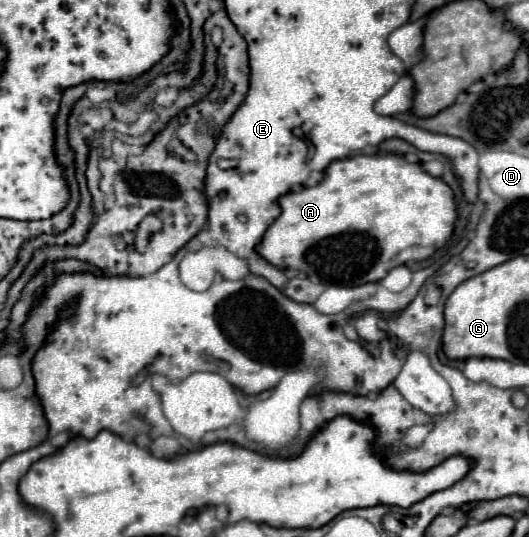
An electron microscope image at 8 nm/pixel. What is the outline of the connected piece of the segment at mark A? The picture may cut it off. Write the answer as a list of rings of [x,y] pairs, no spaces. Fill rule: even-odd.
[[[359,154],[359,156],[347,158],[347,160],[335,160],[325,170],[325,178],[317,186],[309,186],[309,188],[303,188],[299,192],[289,192],[289,194],[279,198],[279,204],[281,204],[281,216],[269,226],[261,244],[257,246],[257,252],[265,260],[269,260],[271,264],[275,264],[279,268],[305,272],[309,276],[309,280],[313,280],[313,282],[341,284],[341,286],[359,286],[359,284],[367,284],[367,282],[379,282],[395,266],[401,266],[405,262],[427,260],[429,256],[433,256],[439,248],[443,248],[451,240],[453,228],[455,228],[455,222],[457,222],[457,204],[455,204],[455,194],[453,194],[451,186],[445,184],[441,178],[435,178],[429,172],[425,172],[419,164],[407,162],[405,156],[401,156],[401,154],[373,154],[373,156]]]

